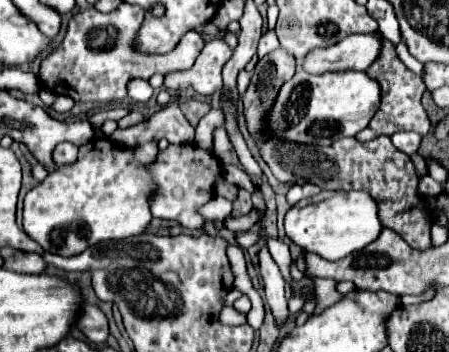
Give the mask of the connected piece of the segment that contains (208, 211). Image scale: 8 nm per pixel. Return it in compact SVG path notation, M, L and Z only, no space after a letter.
M213 197L205 207L201 207L201 215L207 221L221 221L225 223L225 219L231 215L231 203L223 197Z

